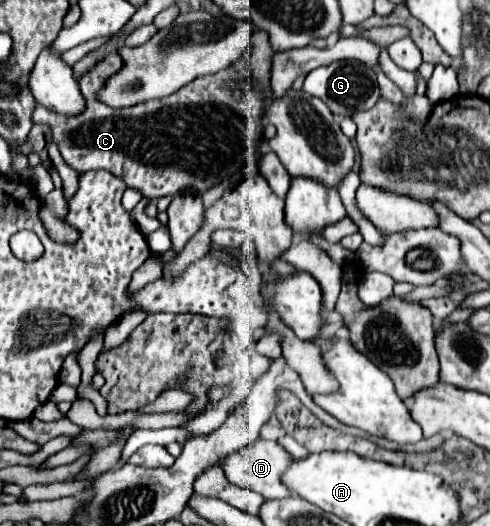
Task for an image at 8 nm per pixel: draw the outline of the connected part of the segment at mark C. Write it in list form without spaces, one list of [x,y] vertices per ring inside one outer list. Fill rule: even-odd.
[[[256,31],[250,53],[254,57],[242,57],[216,75],[194,79],[170,97],[144,101],[124,109],[112,109],[98,99],[98,91],[106,85],[108,77],[116,75],[124,67],[124,61],[114,51],[78,81],[86,99],[86,109],[82,115],[68,119],[44,109],[42,105],[36,105],[32,121],[48,123],[52,127],[52,137],[58,143],[64,161],[72,169],[78,173],[106,169],[116,177],[122,177],[128,187],[140,191],[148,199],[176,195],[184,189],[204,193],[222,181],[238,185],[248,157],[248,153],[242,151],[250,151],[250,147],[254,147],[260,153],[260,145],[264,143],[262,123],[266,93],[270,91],[270,63],[276,53],[270,45],[268,33]],[[254,79],[262,85],[262,89],[248,93],[242,87],[224,87],[230,81],[250,83]],[[234,151],[238,151],[236,165]]]

